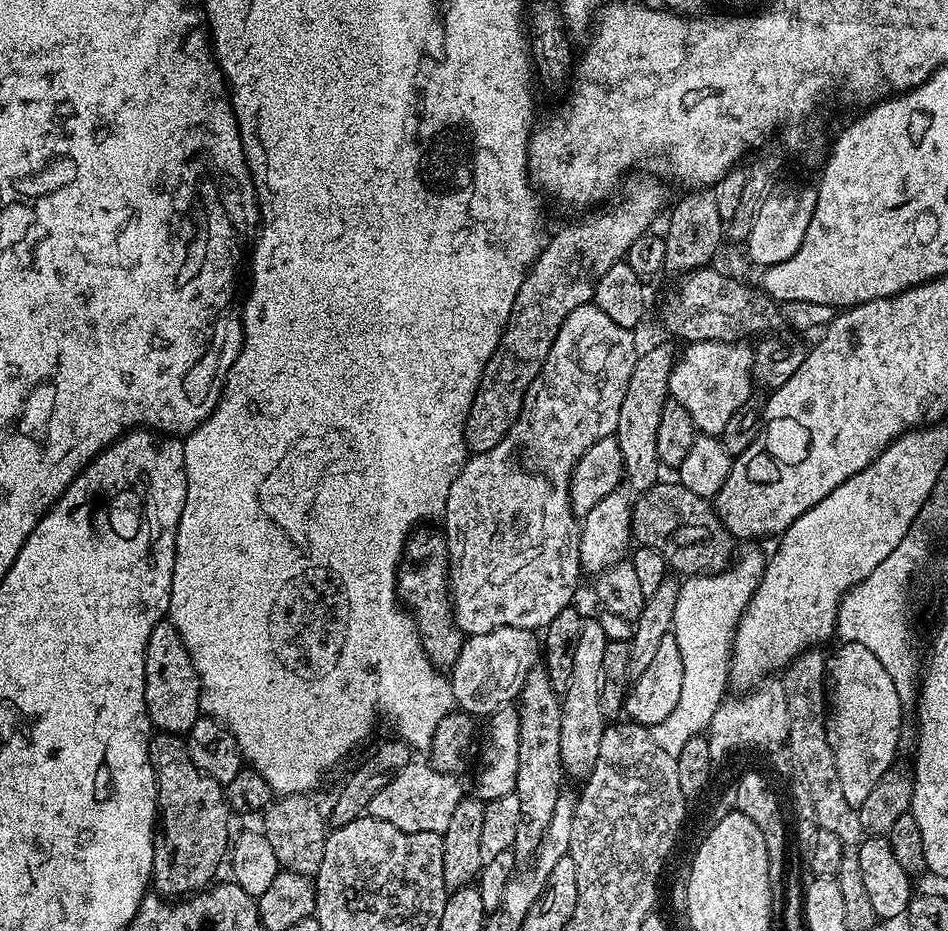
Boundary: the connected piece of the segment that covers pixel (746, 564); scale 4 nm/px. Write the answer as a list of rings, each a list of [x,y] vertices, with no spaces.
[[[752,548],[735,557],[734,563],[725,568],[723,572],[710,572],[699,576],[687,577],[681,583],[678,594],[678,606],[674,606],[674,622],[671,633],[676,636],[678,650],[682,656],[682,694],[679,695],[678,706],[671,711],[662,722],[658,722],[650,728],[650,740],[657,748],[666,750],[666,754],[677,756],[682,754],[682,746],[694,736],[699,736],[708,727],[708,723],[714,718],[714,710],[725,699],[727,688],[730,688],[730,669],[732,666],[732,639],[736,628],[740,625],[742,614],[754,594],[754,590],[760,584],[766,563],[765,553]]]

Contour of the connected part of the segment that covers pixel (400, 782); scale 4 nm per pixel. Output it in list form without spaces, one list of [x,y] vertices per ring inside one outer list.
[[[413,762],[404,767],[396,777],[370,802],[367,815],[376,820],[390,822],[390,826],[398,826],[398,830],[407,832],[438,832],[443,834],[450,826],[450,817],[462,799],[460,784],[451,772],[439,772],[431,763]]]

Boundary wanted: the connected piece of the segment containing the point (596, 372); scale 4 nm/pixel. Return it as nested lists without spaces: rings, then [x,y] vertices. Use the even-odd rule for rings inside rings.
[[[595,303],[578,306],[578,310],[574,310],[574,314],[570,314],[570,318],[566,318],[566,322],[562,322],[562,326],[558,330],[558,338],[554,338],[554,346],[550,346],[550,354],[546,354],[546,362],[542,366],[538,378],[534,378],[524,399],[522,410],[518,414],[514,426],[510,426],[506,438],[502,438],[502,442],[498,442],[498,446],[494,446],[494,450],[469,455],[468,459],[464,461],[458,478],[454,478],[454,482],[450,486],[450,494],[443,497],[442,521],[444,520],[445,529],[443,528],[443,531],[446,533],[450,557],[452,615],[455,616],[456,624],[460,627],[461,632],[468,636],[486,634],[495,628],[543,630],[548,627],[550,622],[554,622],[554,618],[561,610],[569,607],[575,601],[572,599],[576,596],[576,587],[580,584],[580,576],[582,577],[579,560],[581,525],[578,523],[576,513],[572,511],[568,484],[572,481],[572,471],[582,458],[582,454],[586,454],[586,450],[590,450],[590,446],[594,446],[594,442],[612,436],[616,431],[619,410],[626,395],[626,386],[629,385],[630,376],[638,357],[636,340],[632,336],[635,335],[629,329],[618,326],[618,322],[613,322],[611,318],[606,318],[606,314],[602,314],[602,310],[596,307]]]

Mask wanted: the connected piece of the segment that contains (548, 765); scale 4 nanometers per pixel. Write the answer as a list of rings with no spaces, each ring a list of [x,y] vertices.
[[[537,666],[526,678],[518,697],[520,729],[518,730],[518,778],[515,794],[522,805],[522,818],[518,822],[518,835],[514,838],[512,851],[516,853],[517,865],[527,865],[534,858],[538,846],[542,842],[542,834],[546,834],[546,826],[550,826],[550,818],[554,814],[554,805],[558,803],[558,794],[562,791],[560,780],[565,779],[562,766],[562,710],[561,697],[554,690],[547,672]]]

